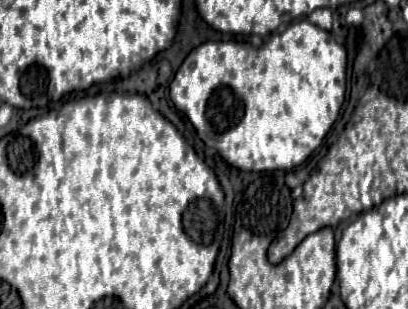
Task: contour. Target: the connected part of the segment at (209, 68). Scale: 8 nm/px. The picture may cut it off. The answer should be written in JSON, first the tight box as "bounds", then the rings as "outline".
{"bounds":[169,19,347,173],"outline":[[[303,19],[303,21],[295,21],[295,23],[287,25],[279,33],[273,33],[269,37],[269,41],[263,43],[261,49],[255,49],[249,43],[235,43],[235,41],[227,41],[227,43],[223,43],[223,41],[209,41],[209,43],[199,45],[197,49],[193,49],[187,55],[187,59],[179,67],[169,91],[171,91],[171,101],[175,103],[175,107],[179,111],[183,111],[189,117],[189,121],[197,129],[197,135],[201,137],[201,141],[207,147],[217,149],[217,153],[231,167],[241,169],[241,171],[255,171],[255,173],[259,173],[259,171],[291,171],[297,165],[301,165],[321,145],[321,141],[325,139],[325,135],[329,133],[329,129],[337,121],[341,105],[345,101],[345,67],[347,67],[347,53],[345,53],[345,49],[327,31],[323,31],[317,25],[313,25],[307,19]]]}

